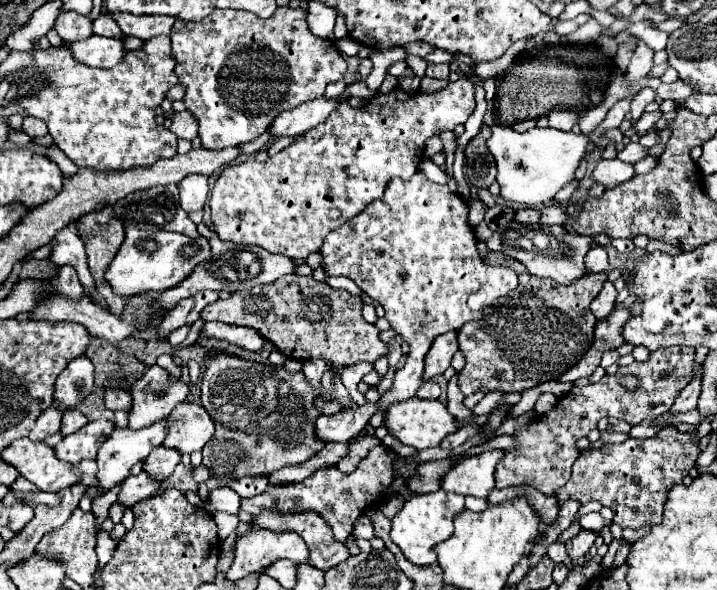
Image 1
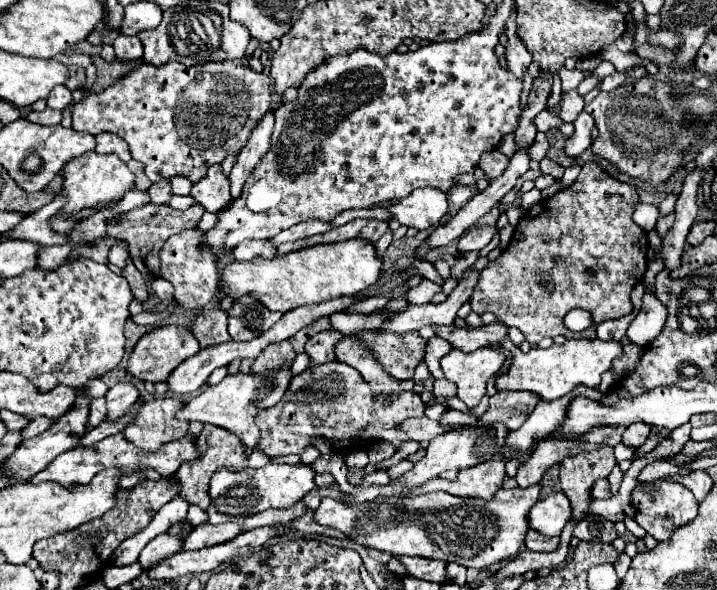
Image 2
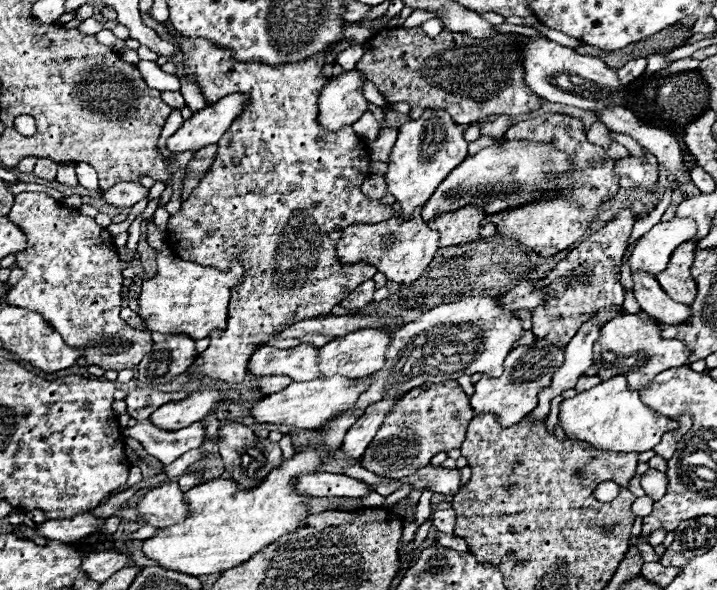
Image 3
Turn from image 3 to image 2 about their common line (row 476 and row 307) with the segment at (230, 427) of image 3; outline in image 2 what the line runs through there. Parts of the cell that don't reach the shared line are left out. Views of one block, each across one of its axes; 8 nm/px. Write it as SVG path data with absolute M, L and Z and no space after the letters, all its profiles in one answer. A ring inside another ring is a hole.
M244 296L244 300L238 300L228 310L228 334L232 340L252 340L272 328L280 320L282 312L272 312L264 308L258 300L252 300L250 296Z

